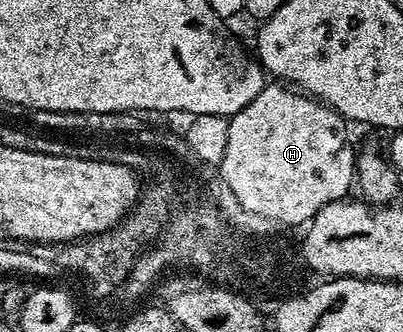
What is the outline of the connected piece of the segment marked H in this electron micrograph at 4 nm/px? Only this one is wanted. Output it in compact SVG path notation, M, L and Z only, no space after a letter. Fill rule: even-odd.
M283 83L264 84L257 99L234 113L227 126L229 140L225 142L225 155L217 173L223 176L224 186L239 193L239 201L243 201L247 209L267 211L269 217L297 221L303 227L307 225L303 217L310 221L329 203L344 200L356 184L357 153L347 146L348 122L338 111L302 91L292 91Z

